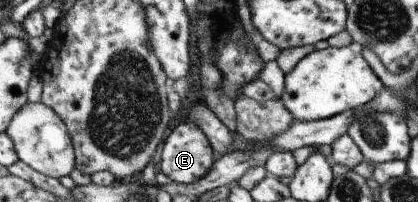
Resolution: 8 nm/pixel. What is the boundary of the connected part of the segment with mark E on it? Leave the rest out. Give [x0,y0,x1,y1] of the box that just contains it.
[160,120,217,185]

